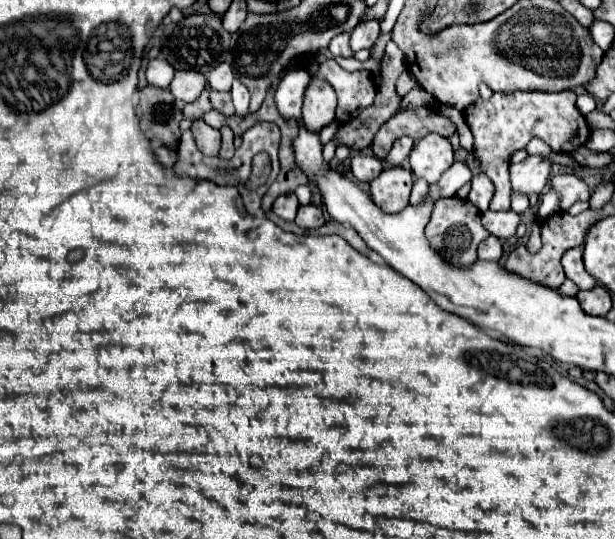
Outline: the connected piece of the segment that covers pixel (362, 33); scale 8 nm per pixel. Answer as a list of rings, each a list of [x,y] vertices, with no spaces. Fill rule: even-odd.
[[[364,21],[360,23],[350,37],[350,47],[352,51],[360,51],[360,49],[372,49],[372,45],[376,43],[380,35],[380,25],[378,21]]]

